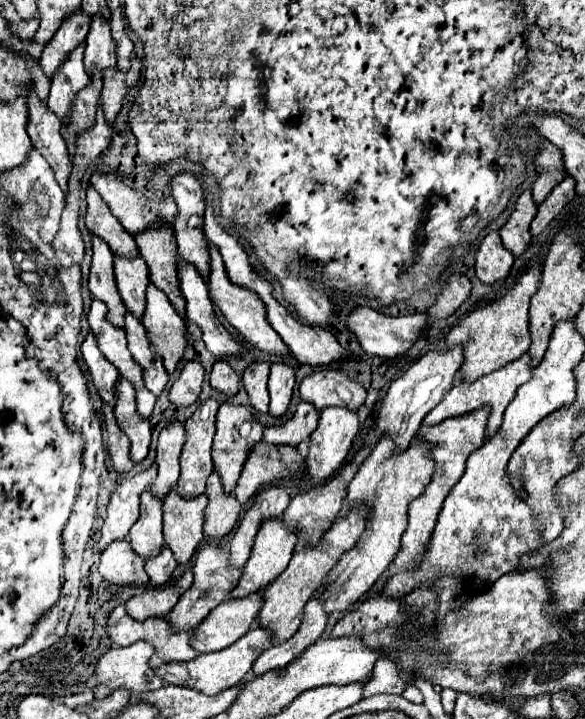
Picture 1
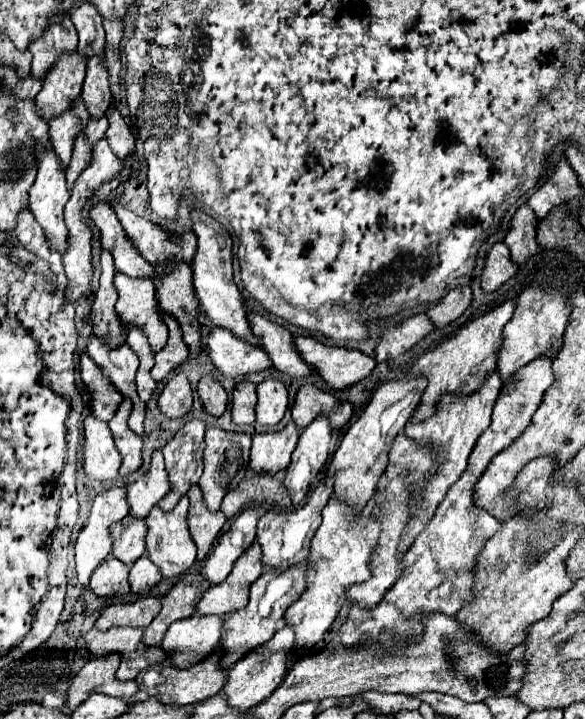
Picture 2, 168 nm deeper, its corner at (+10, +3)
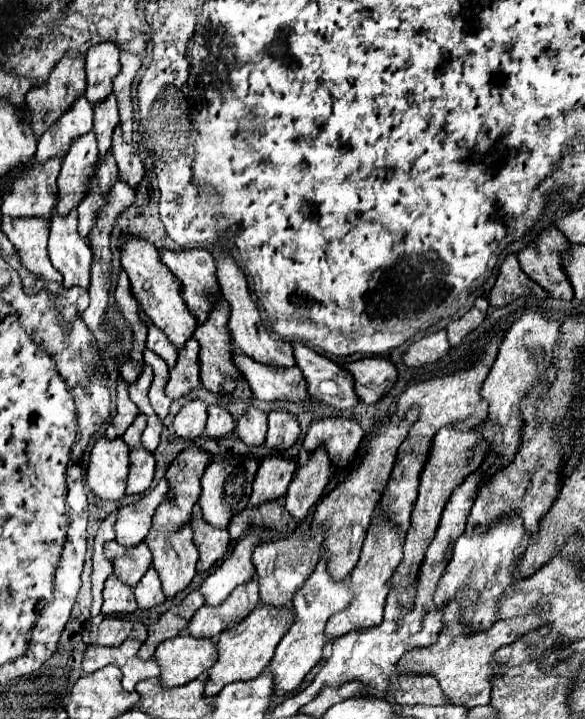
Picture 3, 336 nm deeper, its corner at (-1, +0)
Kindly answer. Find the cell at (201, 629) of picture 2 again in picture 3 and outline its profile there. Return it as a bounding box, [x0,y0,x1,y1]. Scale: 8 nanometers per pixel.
[154,633,218,687]

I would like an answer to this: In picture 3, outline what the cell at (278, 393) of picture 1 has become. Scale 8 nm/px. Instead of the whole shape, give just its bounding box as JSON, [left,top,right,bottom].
[266,411,300,451]

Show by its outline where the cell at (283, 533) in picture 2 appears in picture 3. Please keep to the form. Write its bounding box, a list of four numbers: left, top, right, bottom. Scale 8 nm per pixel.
[252,531,324,605]

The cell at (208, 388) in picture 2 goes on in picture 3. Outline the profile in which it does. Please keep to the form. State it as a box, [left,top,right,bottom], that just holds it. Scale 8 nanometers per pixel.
[206,405,234,437]

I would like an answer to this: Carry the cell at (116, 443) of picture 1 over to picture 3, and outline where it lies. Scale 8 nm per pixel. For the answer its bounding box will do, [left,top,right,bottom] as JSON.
[86,437,130,499]

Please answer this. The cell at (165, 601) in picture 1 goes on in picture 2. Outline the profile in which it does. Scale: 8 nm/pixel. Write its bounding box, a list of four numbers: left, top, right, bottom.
[95,598,161,630]

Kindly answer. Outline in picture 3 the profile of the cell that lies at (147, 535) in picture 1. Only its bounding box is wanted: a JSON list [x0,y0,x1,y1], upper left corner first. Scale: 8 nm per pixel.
[108,541,152,587]

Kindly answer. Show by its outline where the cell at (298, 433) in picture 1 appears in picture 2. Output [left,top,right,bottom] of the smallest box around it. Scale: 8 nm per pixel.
[249,422,299,474]

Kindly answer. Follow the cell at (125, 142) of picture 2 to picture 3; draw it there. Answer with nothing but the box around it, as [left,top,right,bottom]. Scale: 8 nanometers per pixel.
[112,125,144,187]

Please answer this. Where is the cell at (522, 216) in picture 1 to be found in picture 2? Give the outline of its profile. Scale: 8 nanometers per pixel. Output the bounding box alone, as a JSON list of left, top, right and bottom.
[505,204,541,264]

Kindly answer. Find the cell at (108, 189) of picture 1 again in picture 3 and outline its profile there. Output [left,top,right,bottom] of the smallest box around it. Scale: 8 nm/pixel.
[158,249,220,323]

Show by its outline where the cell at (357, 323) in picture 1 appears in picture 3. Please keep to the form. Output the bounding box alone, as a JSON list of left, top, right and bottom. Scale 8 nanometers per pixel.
[402,329,450,367]

